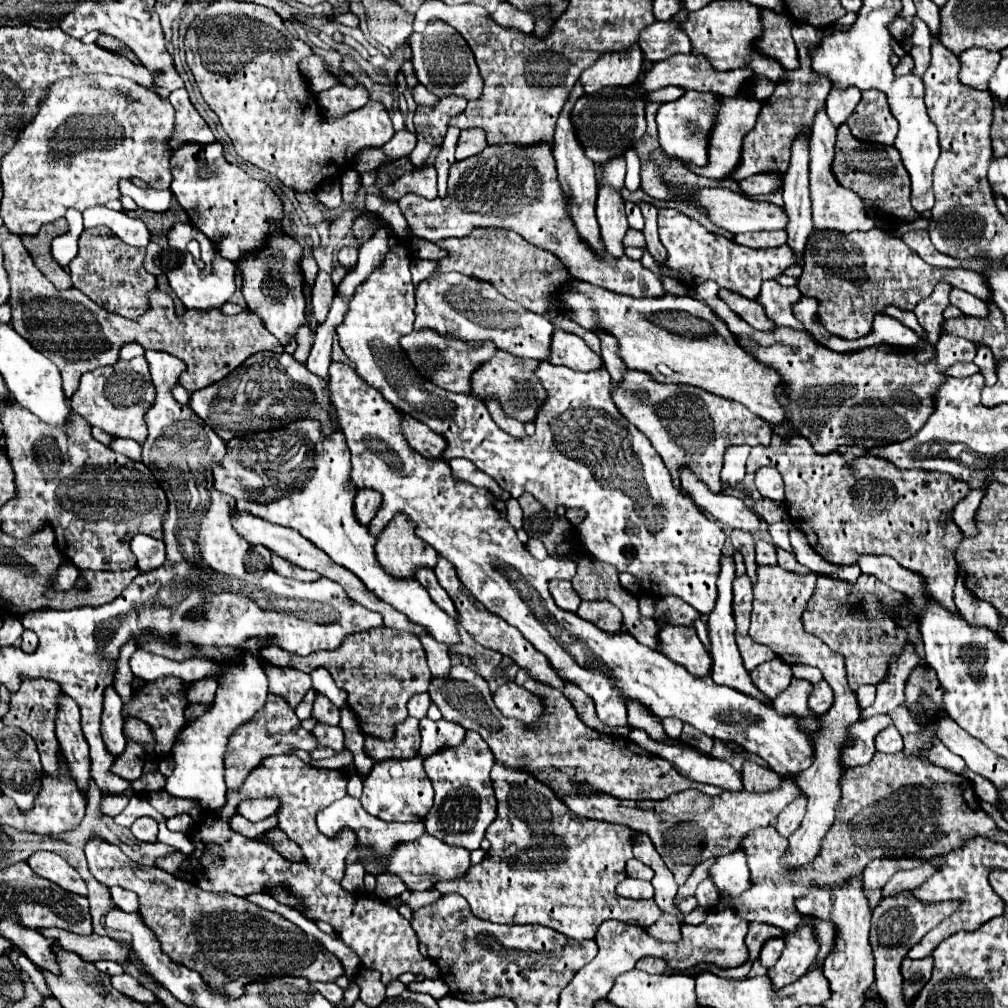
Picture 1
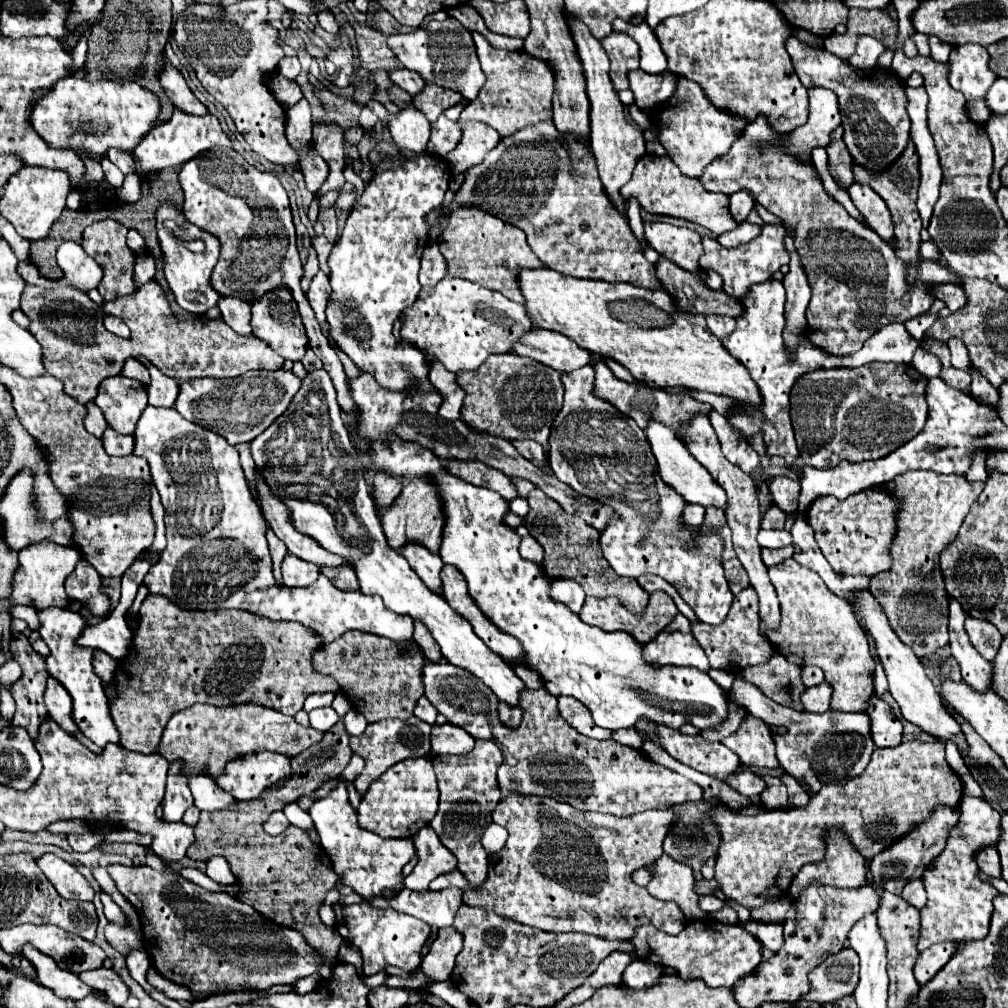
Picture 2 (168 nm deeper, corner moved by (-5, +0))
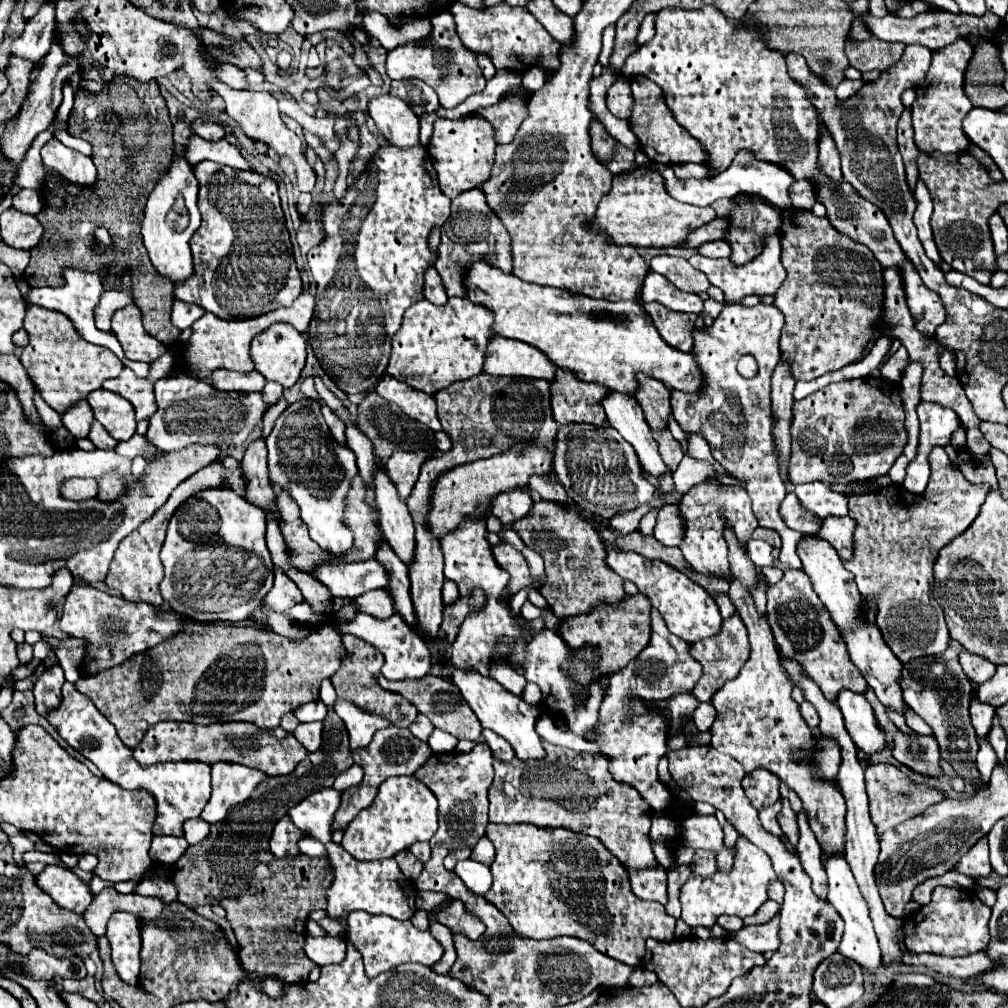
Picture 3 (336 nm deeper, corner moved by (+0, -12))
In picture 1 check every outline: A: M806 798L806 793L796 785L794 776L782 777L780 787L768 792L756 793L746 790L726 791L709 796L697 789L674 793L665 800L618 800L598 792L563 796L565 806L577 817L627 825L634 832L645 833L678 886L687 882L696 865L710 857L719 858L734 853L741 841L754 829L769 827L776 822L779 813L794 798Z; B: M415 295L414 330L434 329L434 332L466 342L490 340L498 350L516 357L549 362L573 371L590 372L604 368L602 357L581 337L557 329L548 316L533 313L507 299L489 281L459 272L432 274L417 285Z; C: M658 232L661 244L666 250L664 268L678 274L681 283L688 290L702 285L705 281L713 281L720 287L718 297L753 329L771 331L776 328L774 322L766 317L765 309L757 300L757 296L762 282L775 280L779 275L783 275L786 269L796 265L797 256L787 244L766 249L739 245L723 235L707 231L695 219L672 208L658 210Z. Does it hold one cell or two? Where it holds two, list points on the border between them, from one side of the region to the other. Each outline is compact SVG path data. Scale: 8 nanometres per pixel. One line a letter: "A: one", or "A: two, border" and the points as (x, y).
A: one
B: two, border (555, 327), (550, 342), (549, 361)
C: two, border (720, 288), (737, 292), (745, 297), (756, 298)

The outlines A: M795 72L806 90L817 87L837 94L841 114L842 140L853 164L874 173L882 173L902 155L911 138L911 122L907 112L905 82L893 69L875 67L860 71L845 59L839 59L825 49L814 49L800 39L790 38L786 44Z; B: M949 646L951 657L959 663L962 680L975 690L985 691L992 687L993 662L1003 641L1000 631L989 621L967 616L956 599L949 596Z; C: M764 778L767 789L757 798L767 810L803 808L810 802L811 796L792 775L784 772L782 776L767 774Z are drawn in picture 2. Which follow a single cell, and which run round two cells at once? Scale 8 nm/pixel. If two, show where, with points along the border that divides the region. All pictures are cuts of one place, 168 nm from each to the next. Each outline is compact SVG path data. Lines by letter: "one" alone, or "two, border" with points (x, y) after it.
A: one
B: two, border (967, 616), (964, 620), (964, 628), (970, 644), (992, 663)
C: two, border (779, 776), (786, 786), (788, 801), (792, 806)

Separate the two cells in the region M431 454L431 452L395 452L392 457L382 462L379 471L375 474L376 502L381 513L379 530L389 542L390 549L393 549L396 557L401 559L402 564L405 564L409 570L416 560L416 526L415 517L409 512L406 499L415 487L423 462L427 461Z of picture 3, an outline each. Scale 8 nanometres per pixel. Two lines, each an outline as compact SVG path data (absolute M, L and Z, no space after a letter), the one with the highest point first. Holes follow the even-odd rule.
M395 452L392 457L382 462L389 480L395 484L399 498L403 501L411 495L423 462L431 456L431 452Z
M379 468L375 474L374 480L377 507L380 509L380 532L382 536L389 542L390 549L396 554L398 559L401 559L402 564L411 570L415 564L416 553L416 526L414 524L415 517L409 512L406 501L399 498L395 484L389 480L384 469Z

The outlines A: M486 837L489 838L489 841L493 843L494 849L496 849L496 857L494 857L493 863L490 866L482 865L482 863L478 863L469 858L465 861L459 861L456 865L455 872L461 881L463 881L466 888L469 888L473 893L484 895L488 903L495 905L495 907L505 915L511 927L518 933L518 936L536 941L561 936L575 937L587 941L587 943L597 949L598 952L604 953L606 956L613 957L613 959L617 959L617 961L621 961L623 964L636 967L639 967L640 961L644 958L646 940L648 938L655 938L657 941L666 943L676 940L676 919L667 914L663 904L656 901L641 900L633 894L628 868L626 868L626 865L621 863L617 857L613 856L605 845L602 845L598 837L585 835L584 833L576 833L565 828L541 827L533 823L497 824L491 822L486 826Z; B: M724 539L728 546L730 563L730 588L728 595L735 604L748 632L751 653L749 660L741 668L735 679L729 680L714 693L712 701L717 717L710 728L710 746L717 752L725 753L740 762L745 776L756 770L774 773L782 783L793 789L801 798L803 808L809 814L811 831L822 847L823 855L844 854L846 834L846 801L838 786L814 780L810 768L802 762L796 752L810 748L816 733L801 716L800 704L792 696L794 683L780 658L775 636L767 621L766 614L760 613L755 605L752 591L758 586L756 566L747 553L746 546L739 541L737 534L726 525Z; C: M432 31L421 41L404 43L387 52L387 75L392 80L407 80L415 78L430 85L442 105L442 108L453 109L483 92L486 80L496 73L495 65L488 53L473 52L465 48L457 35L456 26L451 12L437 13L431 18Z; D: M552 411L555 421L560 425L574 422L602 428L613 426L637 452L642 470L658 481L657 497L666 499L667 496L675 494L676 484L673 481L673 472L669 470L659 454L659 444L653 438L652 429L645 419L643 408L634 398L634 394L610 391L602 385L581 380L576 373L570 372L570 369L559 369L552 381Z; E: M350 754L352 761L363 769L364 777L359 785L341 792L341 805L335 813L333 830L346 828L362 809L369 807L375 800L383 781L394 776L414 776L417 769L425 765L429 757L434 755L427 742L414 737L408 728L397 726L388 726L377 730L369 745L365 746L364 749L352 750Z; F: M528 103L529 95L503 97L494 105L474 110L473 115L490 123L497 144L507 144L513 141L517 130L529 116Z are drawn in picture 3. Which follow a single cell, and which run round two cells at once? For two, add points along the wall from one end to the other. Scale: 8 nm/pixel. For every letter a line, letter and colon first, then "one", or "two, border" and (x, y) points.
A: two, border (490, 866), (491, 883), (488, 890), (483, 894)
B: one
C: two, border (474, 52), (473, 56), (485, 80)
D: two, border (610, 391), (601, 401), (606, 419), (610, 425)
E: one
F: one

